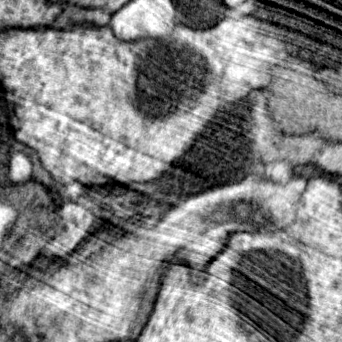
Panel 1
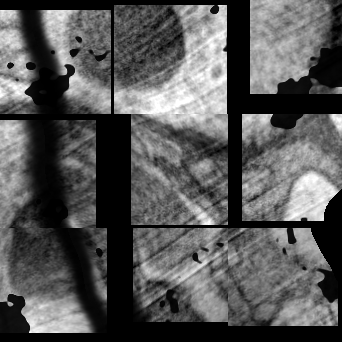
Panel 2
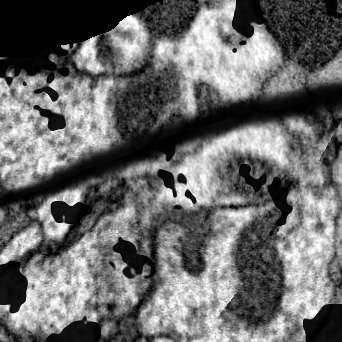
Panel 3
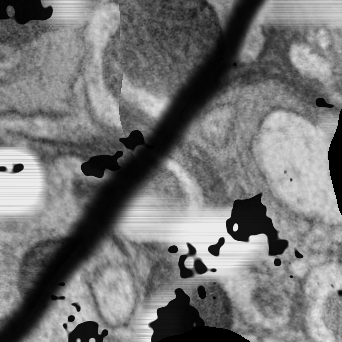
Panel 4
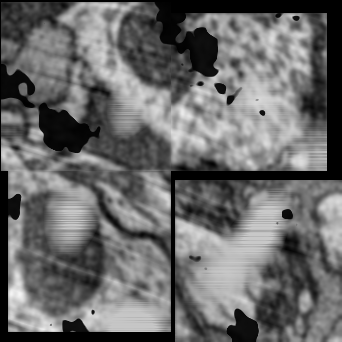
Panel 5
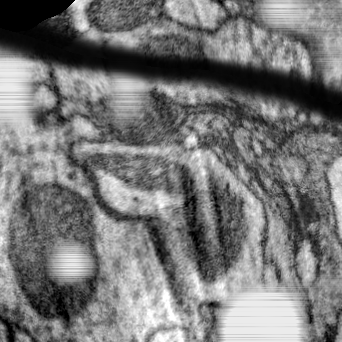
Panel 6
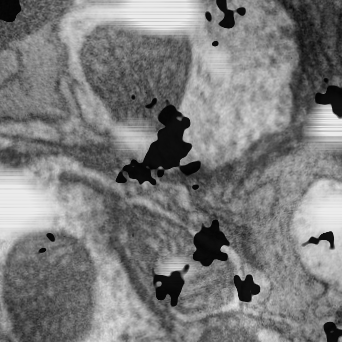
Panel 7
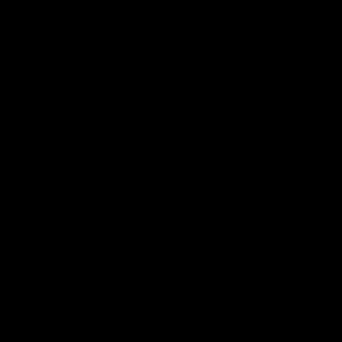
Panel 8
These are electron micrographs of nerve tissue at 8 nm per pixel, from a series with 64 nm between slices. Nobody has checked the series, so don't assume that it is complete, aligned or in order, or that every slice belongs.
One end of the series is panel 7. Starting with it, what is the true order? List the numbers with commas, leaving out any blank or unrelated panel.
7, 4, 2, 6, 5, 1, 3

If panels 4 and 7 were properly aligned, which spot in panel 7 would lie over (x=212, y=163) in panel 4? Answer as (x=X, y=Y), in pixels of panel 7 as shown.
(x=257, y=235)

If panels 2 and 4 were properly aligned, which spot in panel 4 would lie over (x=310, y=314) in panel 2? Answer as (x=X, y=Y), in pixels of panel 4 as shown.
(x=337, y=274)

